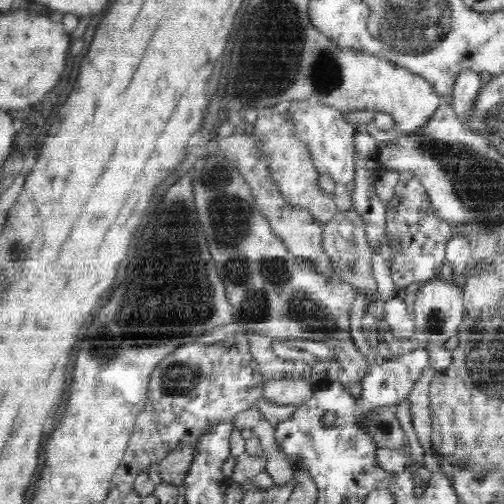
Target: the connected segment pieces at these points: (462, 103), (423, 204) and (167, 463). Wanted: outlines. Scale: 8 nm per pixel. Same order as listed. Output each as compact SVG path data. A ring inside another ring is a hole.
M460 72L455 80L455 86L451 92L454 112L463 122L467 122L467 114L481 89L485 78L476 72Z
M401 172L400 182L396 186L393 197L385 206L385 228L390 234L391 244L402 251L391 260L391 275L398 292L409 286L420 284L434 278L441 278L447 270L445 248L452 237L451 224L441 219L433 210L425 188L420 184L416 174Z
M186 446L180 449L174 449L164 456L162 460L156 465L163 479L163 483L176 485L177 487L183 485L190 471L194 454L196 454L196 447Z

